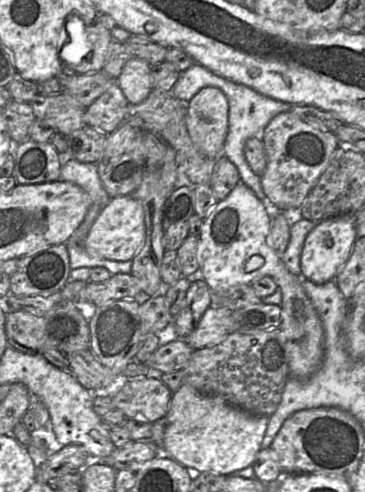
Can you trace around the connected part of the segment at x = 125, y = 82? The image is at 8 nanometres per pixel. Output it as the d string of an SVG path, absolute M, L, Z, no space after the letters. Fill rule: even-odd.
M132 57L123 66L117 83L129 104L139 104L153 90L151 66L143 59Z

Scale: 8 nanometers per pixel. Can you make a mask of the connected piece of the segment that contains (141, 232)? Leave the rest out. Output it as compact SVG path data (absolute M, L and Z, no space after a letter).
M133 195L110 199L98 215L84 241L86 252L95 257L125 262L132 260L145 241L144 210Z

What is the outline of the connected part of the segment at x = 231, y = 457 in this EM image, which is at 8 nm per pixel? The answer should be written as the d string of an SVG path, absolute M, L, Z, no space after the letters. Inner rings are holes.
M182 385L172 394L167 414L167 427L164 435L162 453L171 457L184 467L193 467L202 473L231 475L251 466L265 436L269 417L250 413L238 408L221 396L201 393L191 385Z

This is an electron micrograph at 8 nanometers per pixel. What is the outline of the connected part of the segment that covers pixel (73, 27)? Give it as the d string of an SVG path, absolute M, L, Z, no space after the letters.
M71 15L66 24L67 41L59 52L62 62L79 64L90 51L87 27L77 15Z

